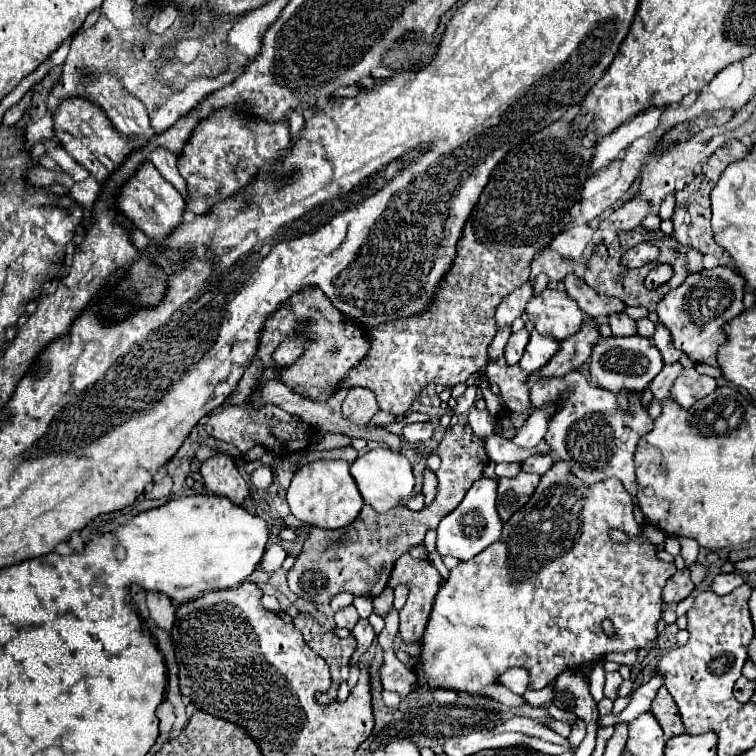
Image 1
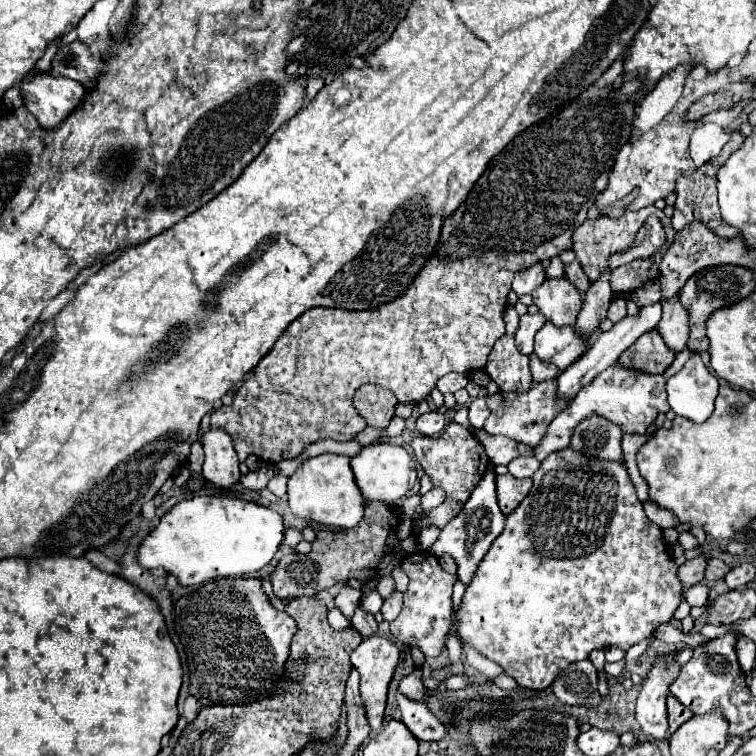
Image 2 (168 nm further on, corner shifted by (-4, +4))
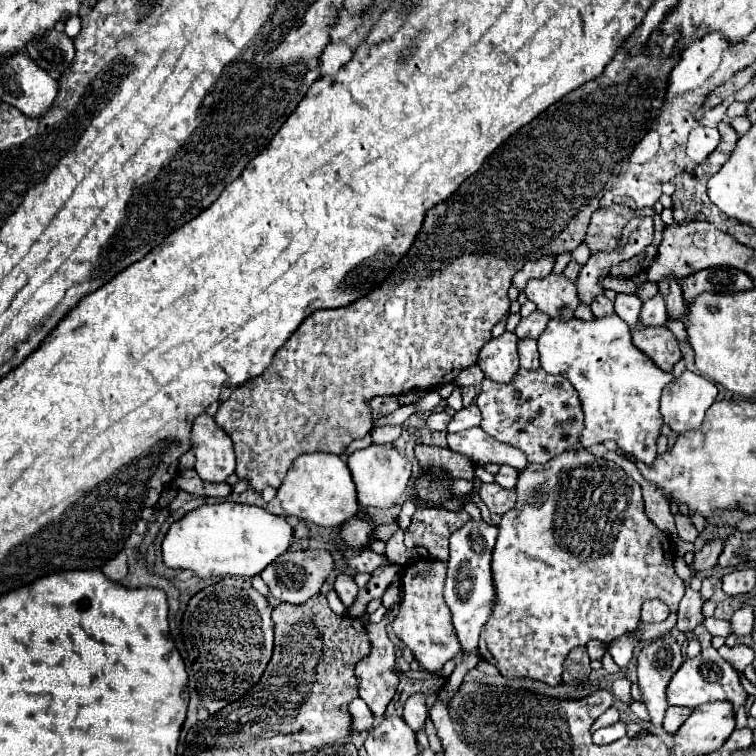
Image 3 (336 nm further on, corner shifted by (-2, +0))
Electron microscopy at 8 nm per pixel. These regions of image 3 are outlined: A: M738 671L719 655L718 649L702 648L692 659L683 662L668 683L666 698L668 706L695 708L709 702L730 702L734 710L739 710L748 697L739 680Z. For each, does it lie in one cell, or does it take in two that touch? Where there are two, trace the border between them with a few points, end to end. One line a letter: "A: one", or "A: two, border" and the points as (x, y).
A: one

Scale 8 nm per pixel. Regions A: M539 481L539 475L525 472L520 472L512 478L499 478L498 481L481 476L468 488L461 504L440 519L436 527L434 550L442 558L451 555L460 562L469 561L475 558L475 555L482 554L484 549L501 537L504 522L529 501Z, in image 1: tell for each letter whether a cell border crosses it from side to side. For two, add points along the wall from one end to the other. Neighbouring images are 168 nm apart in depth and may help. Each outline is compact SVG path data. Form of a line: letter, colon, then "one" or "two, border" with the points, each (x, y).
A: two, border (498, 481), (496, 511), (503, 522)

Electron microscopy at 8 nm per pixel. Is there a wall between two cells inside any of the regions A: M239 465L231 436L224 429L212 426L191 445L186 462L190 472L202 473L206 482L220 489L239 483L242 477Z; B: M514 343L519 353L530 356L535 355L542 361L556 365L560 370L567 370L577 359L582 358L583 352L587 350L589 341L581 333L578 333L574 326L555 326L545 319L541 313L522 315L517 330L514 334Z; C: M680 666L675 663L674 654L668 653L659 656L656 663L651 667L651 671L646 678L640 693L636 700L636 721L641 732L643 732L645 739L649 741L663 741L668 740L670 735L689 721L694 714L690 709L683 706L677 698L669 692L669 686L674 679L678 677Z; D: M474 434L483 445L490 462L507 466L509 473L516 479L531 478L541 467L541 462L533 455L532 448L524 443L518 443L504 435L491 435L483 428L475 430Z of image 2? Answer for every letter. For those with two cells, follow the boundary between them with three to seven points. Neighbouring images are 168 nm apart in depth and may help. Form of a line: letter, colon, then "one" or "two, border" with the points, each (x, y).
A: two, border (200, 439), (199, 442), (203, 449), (202, 472)
B: two, border (546, 320), (533, 337), (532, 353)
C: two, border (670, 692), (665, 697), (667, 734), (669, 736)
D: two, border (532, 455), (518, 456), (505, 465)

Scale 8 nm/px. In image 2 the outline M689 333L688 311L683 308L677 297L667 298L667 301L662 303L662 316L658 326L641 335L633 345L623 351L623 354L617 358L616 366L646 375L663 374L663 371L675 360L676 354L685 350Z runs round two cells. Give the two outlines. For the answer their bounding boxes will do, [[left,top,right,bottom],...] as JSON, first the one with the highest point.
[[656,297,689,354],[616,328,675,375]]

